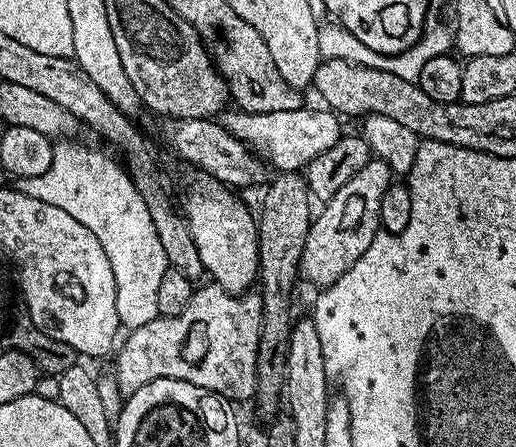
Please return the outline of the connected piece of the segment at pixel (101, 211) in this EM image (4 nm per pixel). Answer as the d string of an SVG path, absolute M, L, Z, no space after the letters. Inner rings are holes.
M71 139L60 140L55 145L49 171L40 177L20 180L17 188L20 193L27 193L53 207L61 207L61 211L73 215L77 223L85 223L85 227L97 235L113 267L120 326L128 330L145 327L145 323L159 316L157 290L169 268L165 247L161 247L157 227L153 227L153 219L149 219L149 207L145 207L145 199L141 199L126 168L87 145L75 143Z

